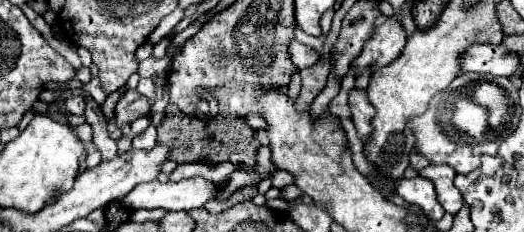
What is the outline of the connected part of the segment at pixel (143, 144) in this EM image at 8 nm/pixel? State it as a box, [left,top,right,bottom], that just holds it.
[129,125,157,151]

